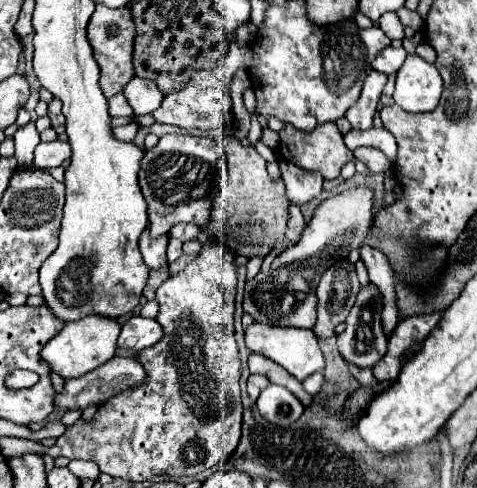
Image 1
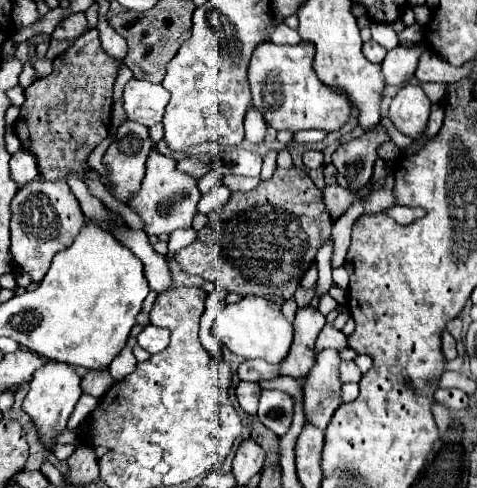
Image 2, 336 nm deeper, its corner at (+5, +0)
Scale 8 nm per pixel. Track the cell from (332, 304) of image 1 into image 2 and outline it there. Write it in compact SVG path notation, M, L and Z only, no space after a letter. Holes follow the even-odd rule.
M307 306L297 310L293 328L295 328L295 336L293 336L293 344L289 354L283 358L279 374L281 376L291 376L295 380L307 378L311 366L315 364L315 340L317 334L321 332L321 328L325 326L325 316Z

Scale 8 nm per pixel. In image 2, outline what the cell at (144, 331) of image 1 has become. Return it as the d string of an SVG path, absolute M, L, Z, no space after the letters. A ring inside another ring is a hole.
M149 324L137 336L137 344L143 346L149 354L159 354L169 346L169 336L171 336L171 332L167 328L159 328L159 326Z

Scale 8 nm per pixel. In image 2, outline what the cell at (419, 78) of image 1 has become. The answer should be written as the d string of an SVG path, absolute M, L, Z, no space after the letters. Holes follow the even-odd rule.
M419 84L403 86L389 106L391 124L405 136L417 140L427 130L431 100L425 96Z

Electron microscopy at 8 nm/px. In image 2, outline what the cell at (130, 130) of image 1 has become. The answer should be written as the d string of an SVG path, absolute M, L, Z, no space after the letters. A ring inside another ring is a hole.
M15 152L11 154L9 160L9 170L11 170L11 178L19 184L25 186L29 182L33 182L37 178L37 166L35 166L35 156L27 154L27 152Z

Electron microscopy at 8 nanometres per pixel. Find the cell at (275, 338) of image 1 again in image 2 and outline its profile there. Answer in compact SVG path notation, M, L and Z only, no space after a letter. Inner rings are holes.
M243 298L235 304L227 304L215 318L213 334L233 354L241 358L261 358L269 364L279 364L293 342L293 326L283 318L281 306L263 298Z

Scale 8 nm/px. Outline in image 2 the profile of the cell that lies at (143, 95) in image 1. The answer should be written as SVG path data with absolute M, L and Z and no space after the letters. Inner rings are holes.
M131 78L123 90L123 106L127 110L127 116L147 128L161 122L169 98L171 94L161 84L137 78Z

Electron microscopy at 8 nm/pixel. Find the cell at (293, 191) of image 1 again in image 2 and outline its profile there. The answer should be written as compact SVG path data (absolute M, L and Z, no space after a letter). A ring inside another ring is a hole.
M309 150L303 154L303 164L305 168L319 168L323 166L323 154L319 150Z

